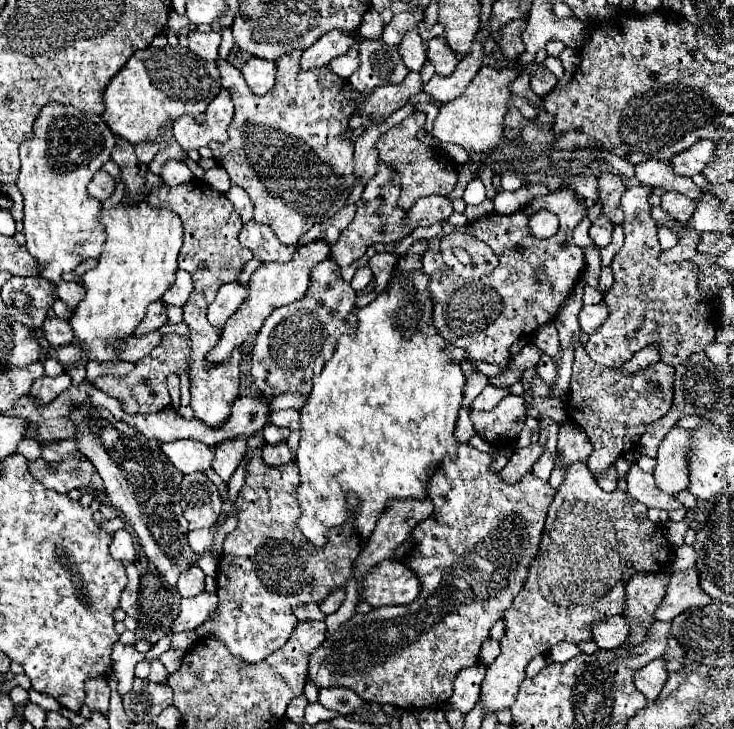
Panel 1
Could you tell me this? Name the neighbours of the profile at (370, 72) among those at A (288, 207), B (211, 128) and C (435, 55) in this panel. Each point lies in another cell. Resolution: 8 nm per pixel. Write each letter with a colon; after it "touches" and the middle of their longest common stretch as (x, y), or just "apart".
A: touches (376, 88)
B: apart
C: apart

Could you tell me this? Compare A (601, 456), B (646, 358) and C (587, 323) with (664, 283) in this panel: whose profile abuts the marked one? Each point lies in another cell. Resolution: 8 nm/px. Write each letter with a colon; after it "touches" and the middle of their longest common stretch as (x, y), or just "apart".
A: touches (597, 361)
B: touches (640, 350)
C: touches (605, 319)

